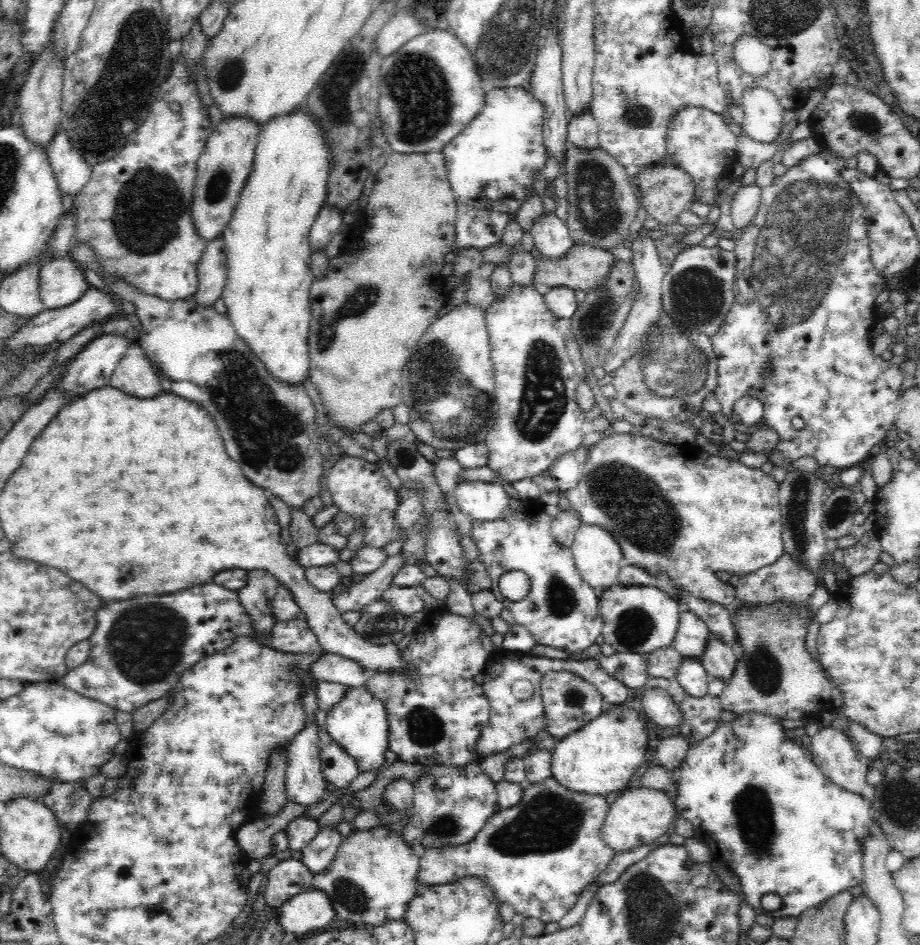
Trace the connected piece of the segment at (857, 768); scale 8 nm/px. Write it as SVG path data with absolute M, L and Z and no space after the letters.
M821 727L811 736L812 758L833 783L861 794L867 782L868 763L859 758L853 741L843 730Z

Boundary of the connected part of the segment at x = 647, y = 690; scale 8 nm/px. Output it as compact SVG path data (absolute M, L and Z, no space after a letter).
M644 685L643 692L641 698L642 710L656 724L660 724L660 726L677 726L680 721L683 722L683 716L668 691L660 687Z

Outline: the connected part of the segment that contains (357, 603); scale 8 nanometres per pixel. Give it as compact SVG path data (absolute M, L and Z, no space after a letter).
M403 553L387 558L383 566L374 572L365 575L360 582L353 582L343 592L333 595L331 601L336 610L342 615L344 612L362 610L376 599L382 599L382 594L391 587L394 575L404 567L400 559Z

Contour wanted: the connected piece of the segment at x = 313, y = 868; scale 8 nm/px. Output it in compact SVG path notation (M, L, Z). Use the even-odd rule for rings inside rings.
M328 826L321 827L316 836L301 850L299 861L310 874L318 874L328 868L336 854L342 835Z

